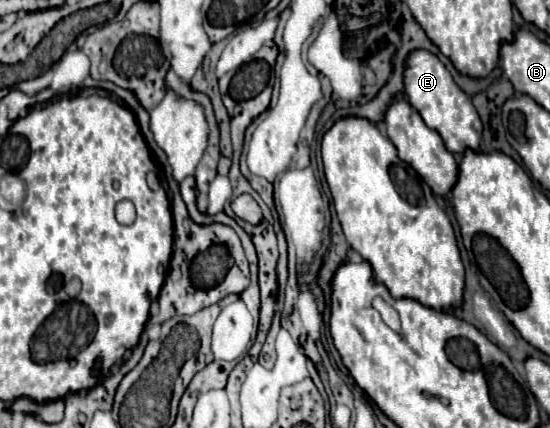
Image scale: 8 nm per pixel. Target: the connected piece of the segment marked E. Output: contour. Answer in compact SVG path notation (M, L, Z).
M427 50L411 52L405 70L405 92L409 104L419 112L423 122L441 136L445 148L451 154L463 154L463 148L479 152L481 134L483 134L481 118L473 108L469 96L453 82L449 70L439 62L439 58L435 58Z

